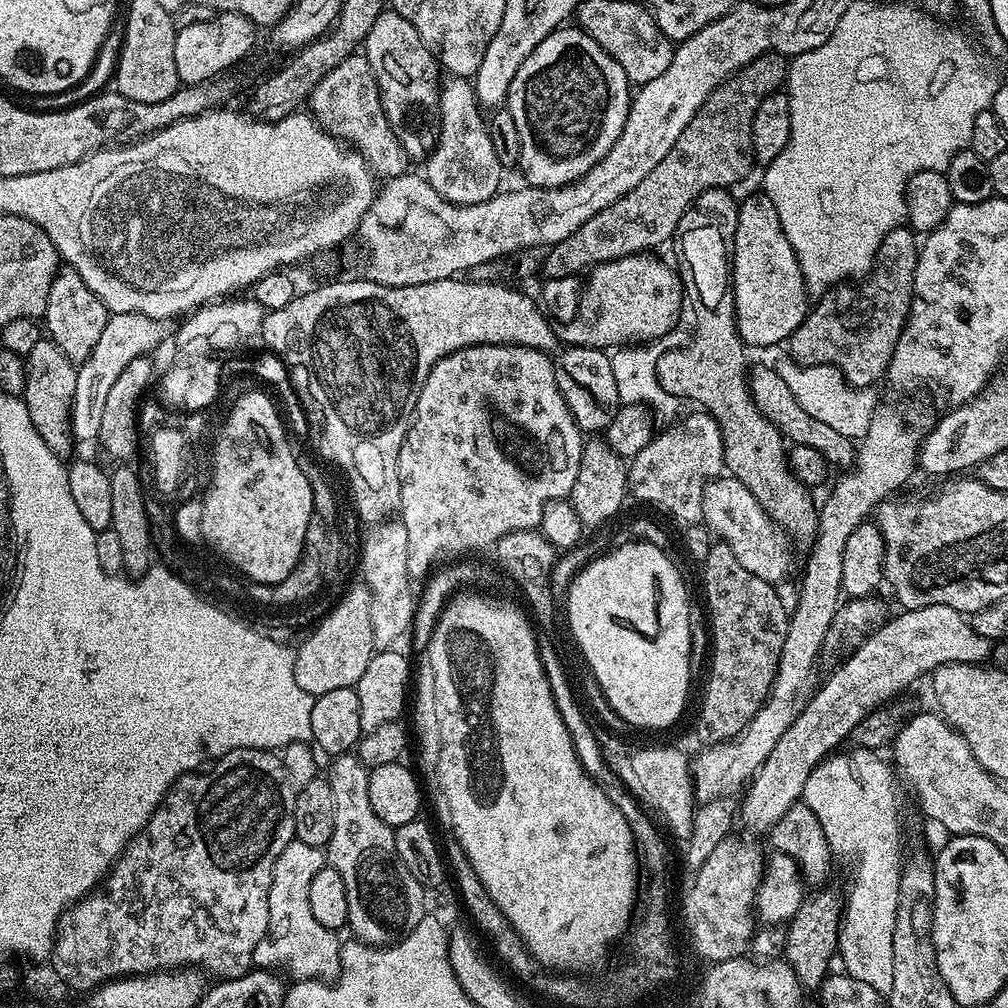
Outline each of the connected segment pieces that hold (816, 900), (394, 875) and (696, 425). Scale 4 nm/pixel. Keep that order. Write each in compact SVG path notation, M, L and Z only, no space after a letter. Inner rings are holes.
M816 890L798 906L794 918L789 920L783 929L785 946L783 959L794 970L798 982L807 989L815 989L823 982L829 971L828 963L834 960L840 942L840 925L842 923L842 896L836 892ZM828 968L828 969L827 969Z
M345 754L335 757L331 761L332 765L328 768L326 779L330 786L330 794L334 794L334 834L330 838L330 842L326 846L327 863L334 869L338 870L338 874L342 874L342 883L346 885L346 910L348 911L347 927L352 928L352 932L357 941L362 944L373 944L375 948L382 948L389 944L396 944L406 934L410 934L410 930L414 930L414 926L418 926L418 922L426 915L424 908L424 895L426 889L414 878L414 874L410 874L410 870L406 870L406 866L402 862L402 858L398 858L398 850L394 846L394 830L386 822L382 822L382 818L378 818L378 814L374 814L374 806L370 806L370 778L369 767L364 764L359 755Z
M696 410L681 424L653 435L652 441L628 464L628 486L631 495L644 504L681 520L681 525L699 524L703 521L702 494L705 483L716 479L725 471L724 443L718 422L708 412Z

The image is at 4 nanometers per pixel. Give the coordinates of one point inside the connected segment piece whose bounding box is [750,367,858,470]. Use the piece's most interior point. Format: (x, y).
(771, 395)

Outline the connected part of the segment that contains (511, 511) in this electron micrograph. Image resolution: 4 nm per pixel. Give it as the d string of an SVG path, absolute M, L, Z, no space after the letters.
M475 344L473 348L463 348L444 356L433 366L422 390L418 394L412 424L398 458L398 478L400 479L400 506L398 519L406 526L406 570L414 582L424 582L432 575L441 562L468 558L479 548L491 549L508 532L535 529L544 514L544 508L552 500L571 497L574 478L578 478L580 456L584 452L585 441L580 440L582 429L576 423L561 381L556 375L554 360L547 352L539 352L521 344Z

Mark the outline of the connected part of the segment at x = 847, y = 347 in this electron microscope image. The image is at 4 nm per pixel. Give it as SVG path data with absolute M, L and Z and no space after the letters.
M906 226L895 228L883 239L882 246L876 252L875 262L872 265L872 271L867 276L863 277L859 282L845 282L836 285L835 288L828 289L823 296L819 297L811 305L808 317L802 321L798 326L798 330L794 330L794 334L789 336L786 341L786 348L789 348L791 359L795 363L801 366L811 366L813 364L828 364L831 368L837 368L842 375L844 375L844 381L847 384L851 384L854 388L866 388L871 389L874 384L878 383L879 380L885 379L888 364L892 361L892 355L894 354L894 346L897 345L898 338L902 334L905 323L908 320L908 314L910 306L912 305L913 290L914 290L914 270L917 269L917 258L919 256L919 243L917 235Z

